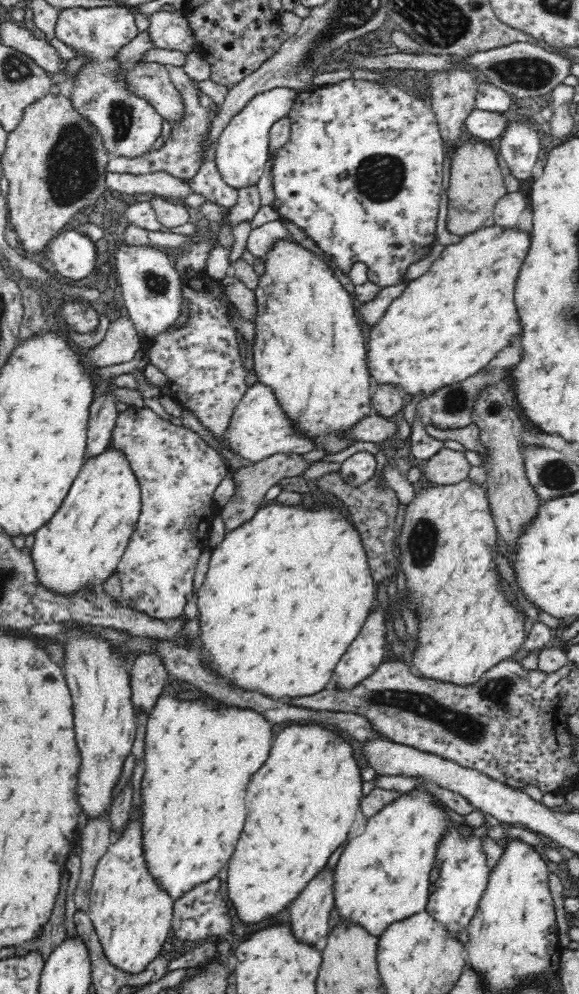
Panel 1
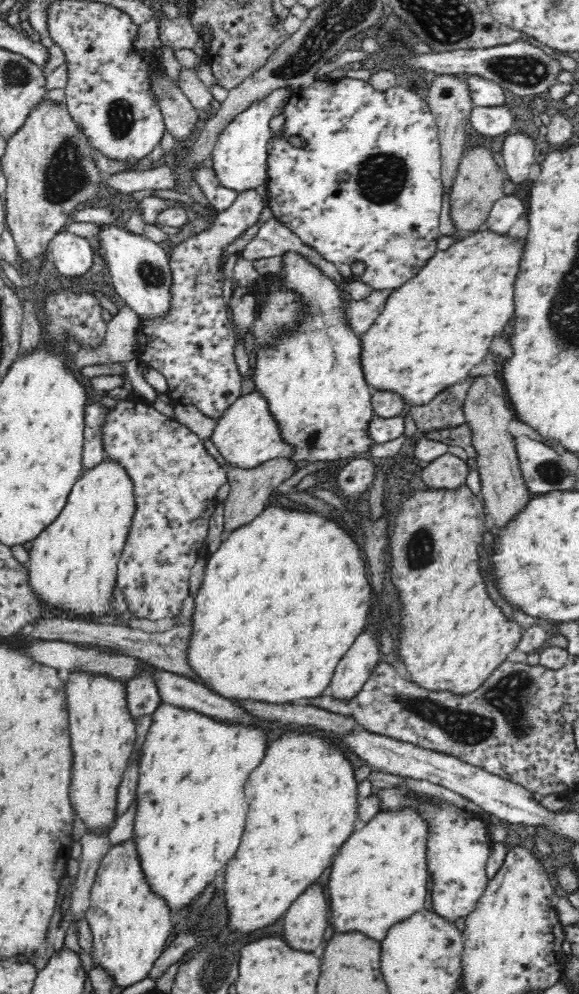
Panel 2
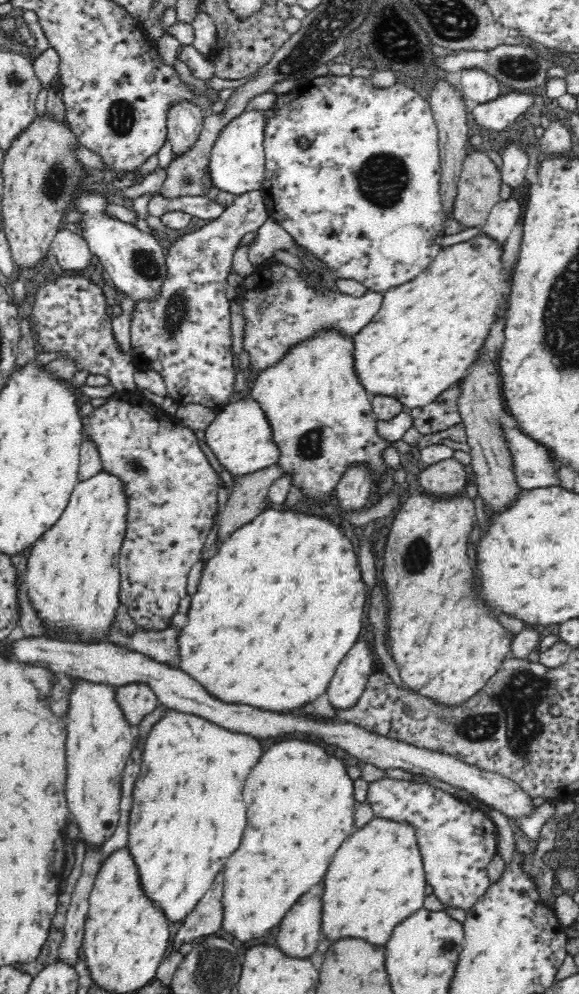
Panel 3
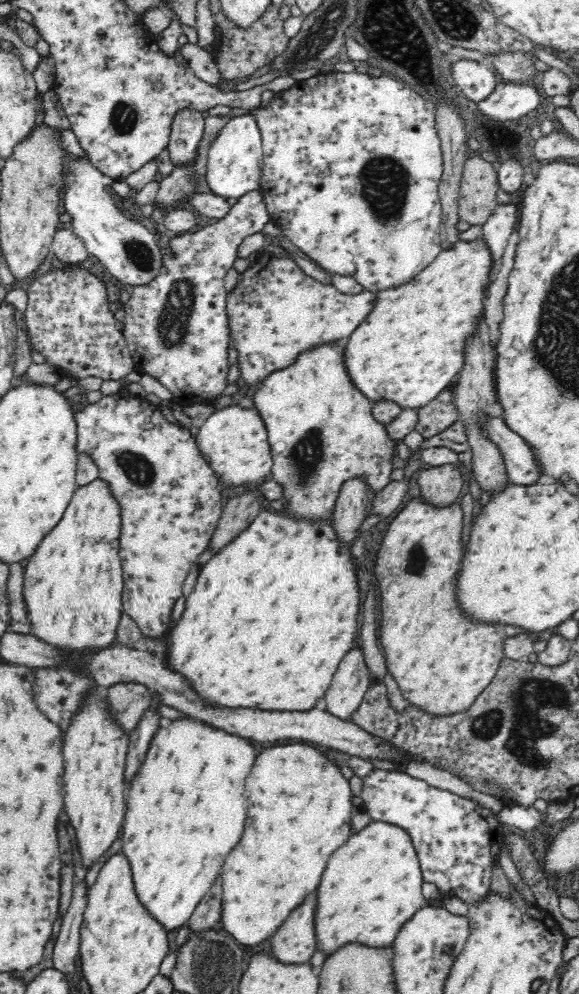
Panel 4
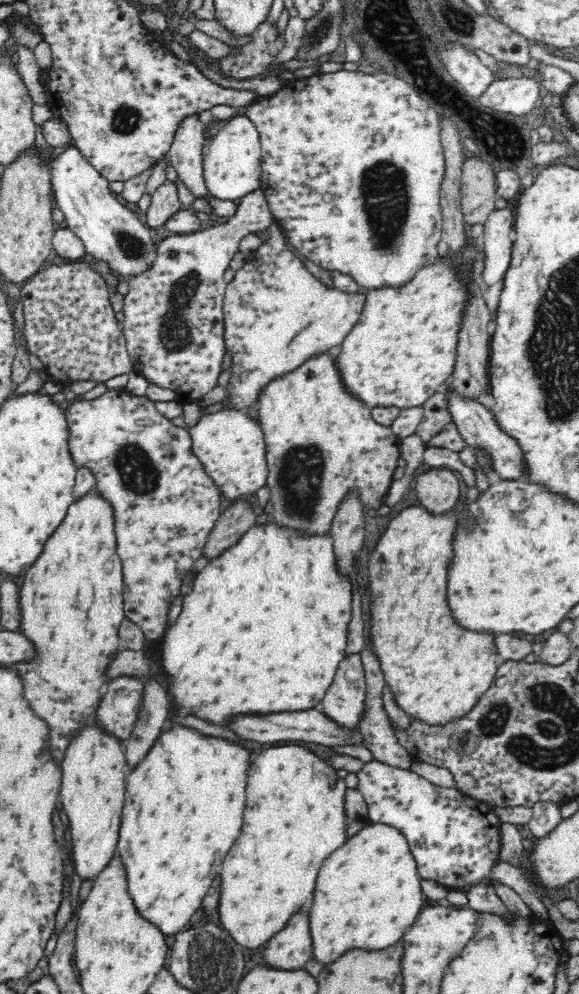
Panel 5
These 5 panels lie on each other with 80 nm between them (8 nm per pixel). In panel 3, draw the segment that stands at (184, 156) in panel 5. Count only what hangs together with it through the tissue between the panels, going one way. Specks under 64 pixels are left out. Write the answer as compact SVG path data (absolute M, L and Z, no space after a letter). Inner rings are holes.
M180 99L167 108L167 139L172 145L174 159L182 156L200 134L204 117L201 107L188 99Z

